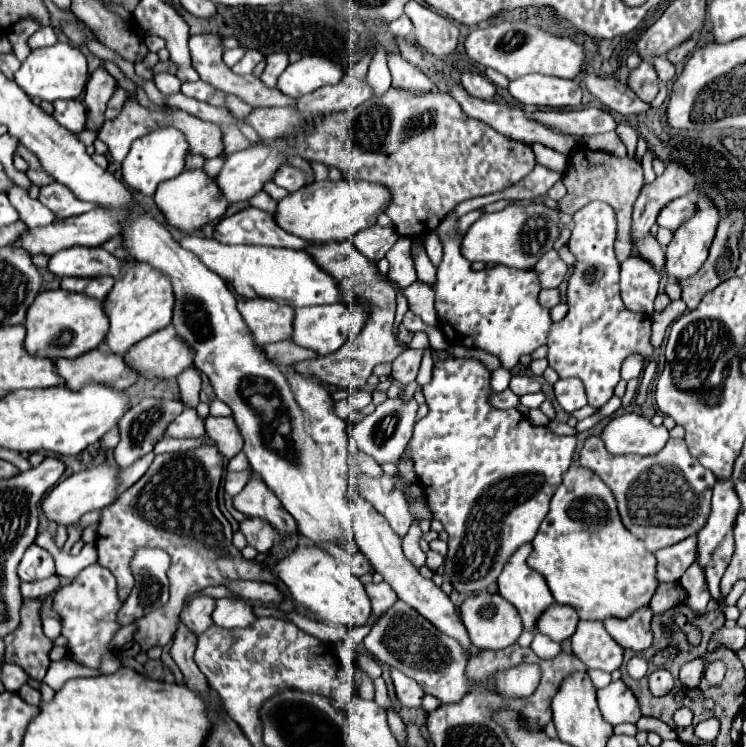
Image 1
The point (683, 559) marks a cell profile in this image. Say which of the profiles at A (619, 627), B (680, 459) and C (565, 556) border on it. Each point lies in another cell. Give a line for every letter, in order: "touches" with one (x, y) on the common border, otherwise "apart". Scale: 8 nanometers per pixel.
A: apart
B: touches (675, 543)
C: touches (656, 568)

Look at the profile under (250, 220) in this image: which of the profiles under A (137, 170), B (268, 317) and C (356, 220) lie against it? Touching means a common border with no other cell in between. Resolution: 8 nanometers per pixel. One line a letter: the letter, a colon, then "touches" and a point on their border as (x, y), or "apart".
A: apart
B: apart
C: touches (290, 233)

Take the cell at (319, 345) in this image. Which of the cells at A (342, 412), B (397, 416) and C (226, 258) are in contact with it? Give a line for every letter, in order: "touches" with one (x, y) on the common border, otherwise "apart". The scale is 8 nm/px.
A: apart
B: apart
C: touches (316, 304)

